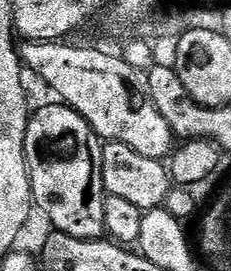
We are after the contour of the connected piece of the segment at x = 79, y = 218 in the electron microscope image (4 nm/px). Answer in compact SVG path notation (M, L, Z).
M54 102L42 106L29 116L25 148L27 167L30 171L33 206L46 215L52 227L66 235L86 241L98 241L105 236L104 199L105 191L100 174L101 138L86 123L86 119L63 103Z

